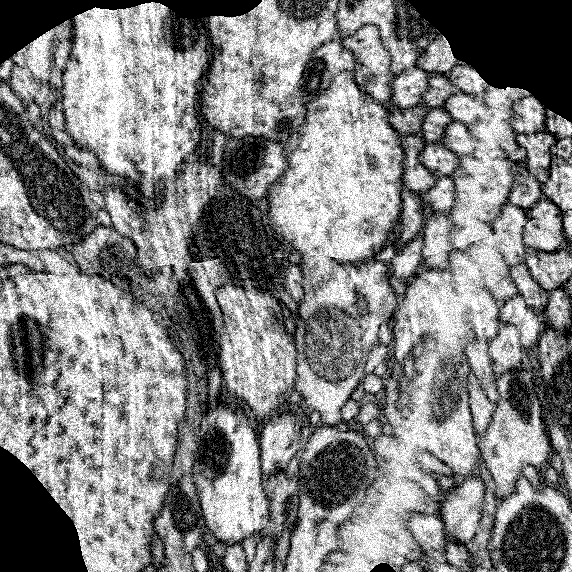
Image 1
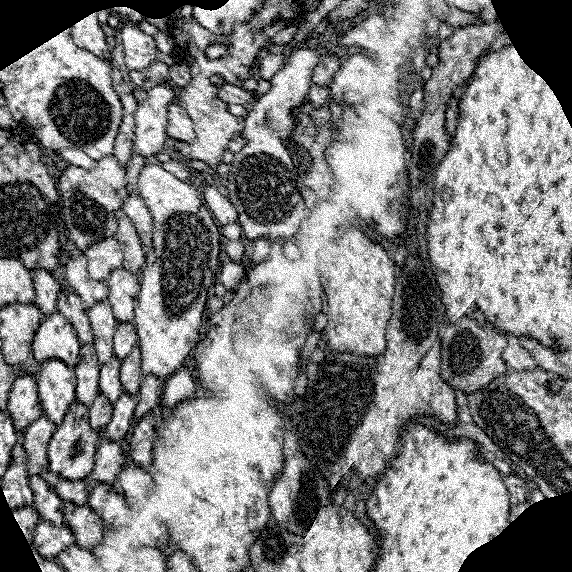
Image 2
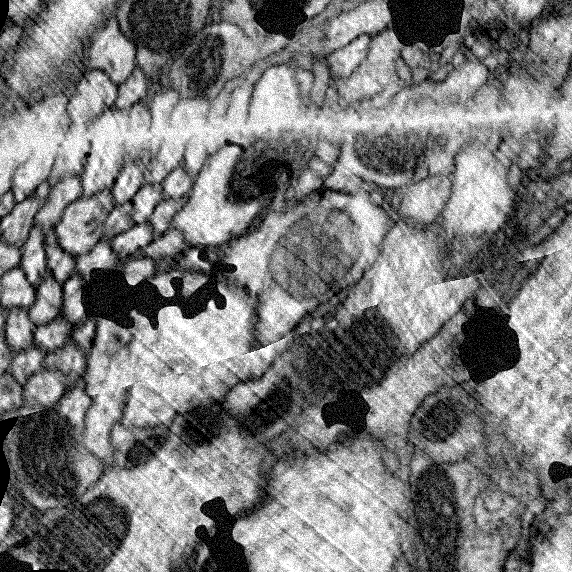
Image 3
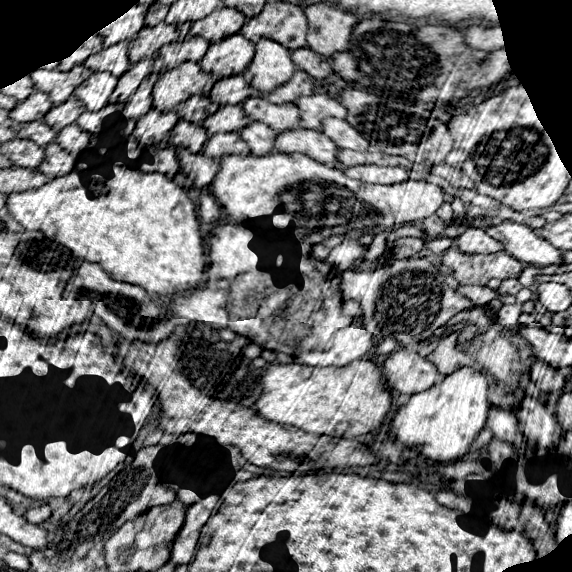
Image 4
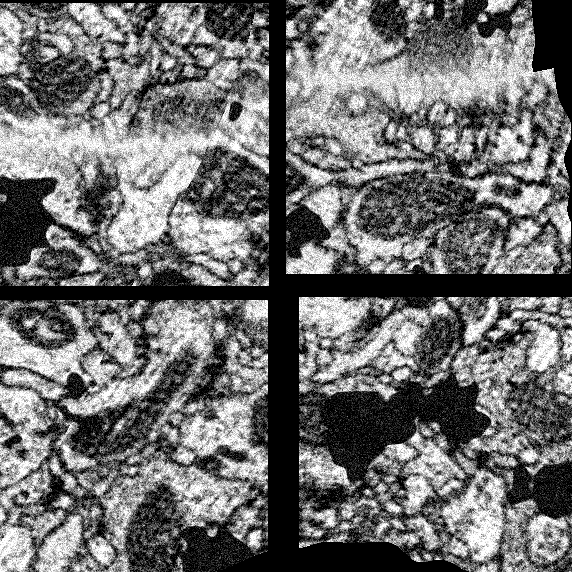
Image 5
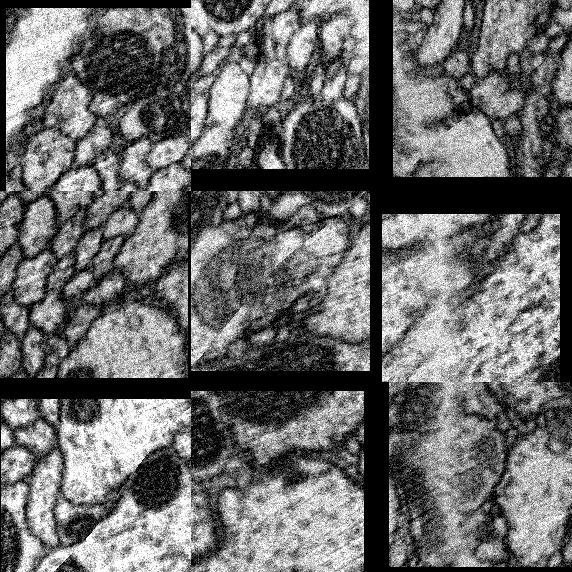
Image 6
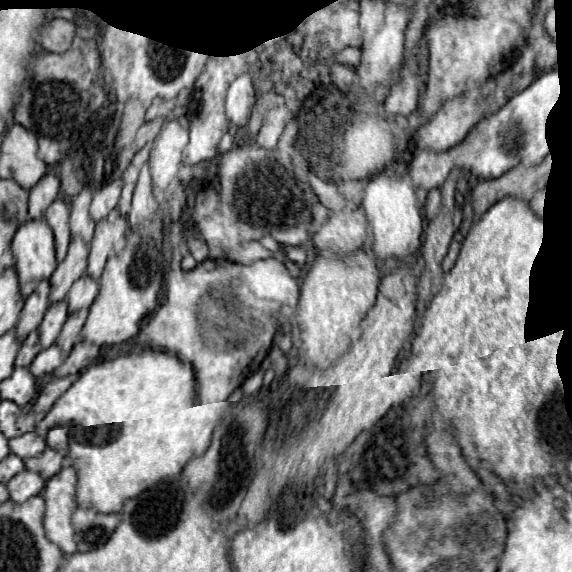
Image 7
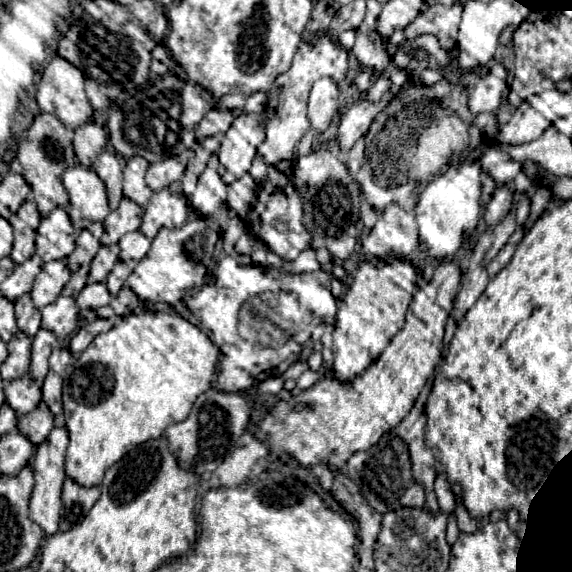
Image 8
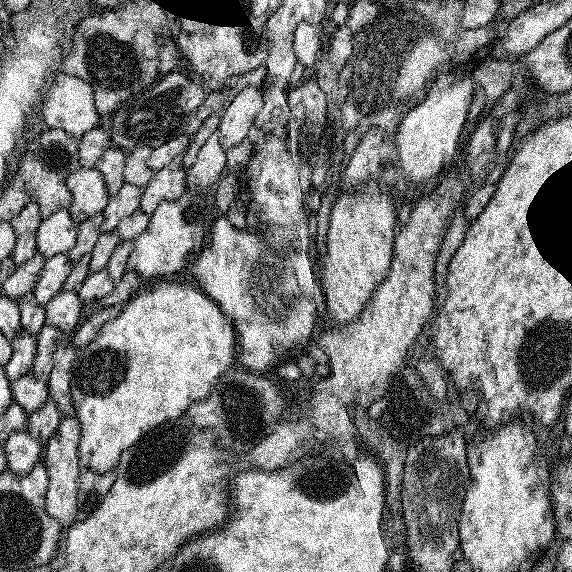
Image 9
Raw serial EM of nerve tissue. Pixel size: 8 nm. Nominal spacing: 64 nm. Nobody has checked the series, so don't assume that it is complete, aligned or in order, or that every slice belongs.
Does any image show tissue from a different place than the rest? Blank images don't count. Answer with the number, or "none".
5

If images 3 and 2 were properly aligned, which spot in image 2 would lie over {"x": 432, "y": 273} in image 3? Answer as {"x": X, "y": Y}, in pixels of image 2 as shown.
{"x": 377, "y": 247}

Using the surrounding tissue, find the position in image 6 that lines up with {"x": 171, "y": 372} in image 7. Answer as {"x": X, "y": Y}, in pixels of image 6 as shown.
{"x": 169, "y": 332}

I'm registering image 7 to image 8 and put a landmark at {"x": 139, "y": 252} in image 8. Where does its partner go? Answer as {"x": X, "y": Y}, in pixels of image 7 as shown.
{"x": 86, "y": 301}

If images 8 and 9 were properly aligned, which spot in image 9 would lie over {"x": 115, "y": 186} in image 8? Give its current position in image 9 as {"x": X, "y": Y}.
{"x": 117, "y": 175}

